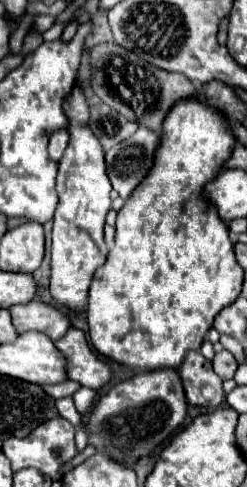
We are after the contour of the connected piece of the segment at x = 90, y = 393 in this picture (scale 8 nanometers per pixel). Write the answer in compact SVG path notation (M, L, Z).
M80 387L80 389L72 395L72 399L74 399L74 403L76 403L76 409L78 409L82 415L86 415L86 413L92 409L96 397L98 397L98 391L96 391L96 389L88 389L88 387Z

